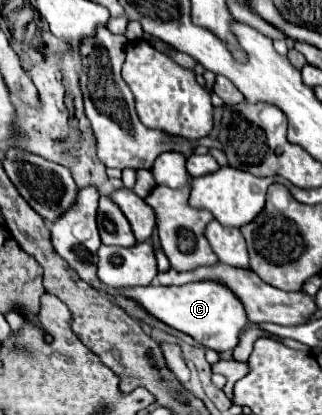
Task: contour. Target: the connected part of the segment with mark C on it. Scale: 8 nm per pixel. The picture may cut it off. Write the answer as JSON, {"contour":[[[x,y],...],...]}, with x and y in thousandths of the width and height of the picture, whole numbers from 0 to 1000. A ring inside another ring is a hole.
{"contour":[[[618,675],[618,680],[587,680],[568,689],[463,684],[463,689],[432,689],[413,699],[351,699],[332,689],[326,699],[345,708],[388,708],[401,718],[419,718],[463,757],[525,781],[531,790],[550,790],[599,810],[624,834],[661,839],[668,848],[724,843],[736,834],[736,810],[748,790],[767,781],[755,728],[724,708],[717,694],[668,675]]]}

